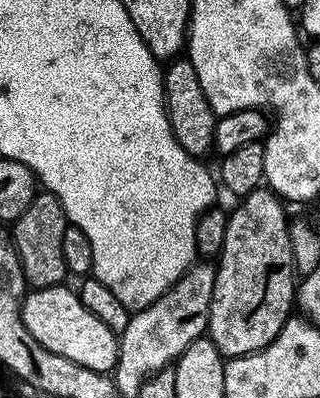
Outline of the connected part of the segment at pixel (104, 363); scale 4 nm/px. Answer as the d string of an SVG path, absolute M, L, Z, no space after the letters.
M66 285L31 290L22 301L22 320L28 333L32 333L44 349L68 357L68 361L76 361L76 365L103 373L113 372L117 365L119 336L108 329L100 317L84 309L77 290L70 288L69 291Z

